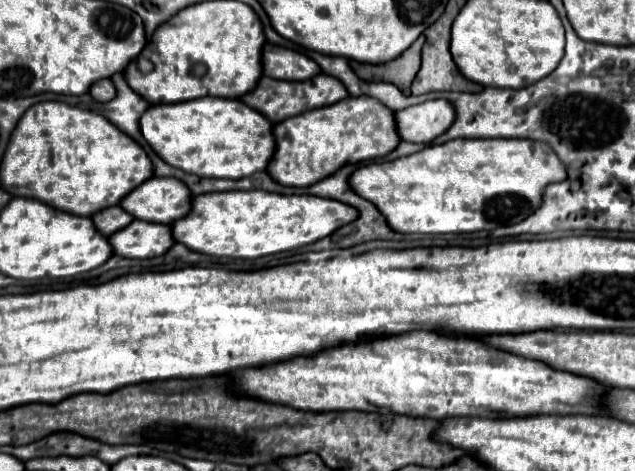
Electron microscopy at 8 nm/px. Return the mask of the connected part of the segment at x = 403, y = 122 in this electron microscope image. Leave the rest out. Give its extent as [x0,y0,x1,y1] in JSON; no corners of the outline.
[395,98,455,142]

